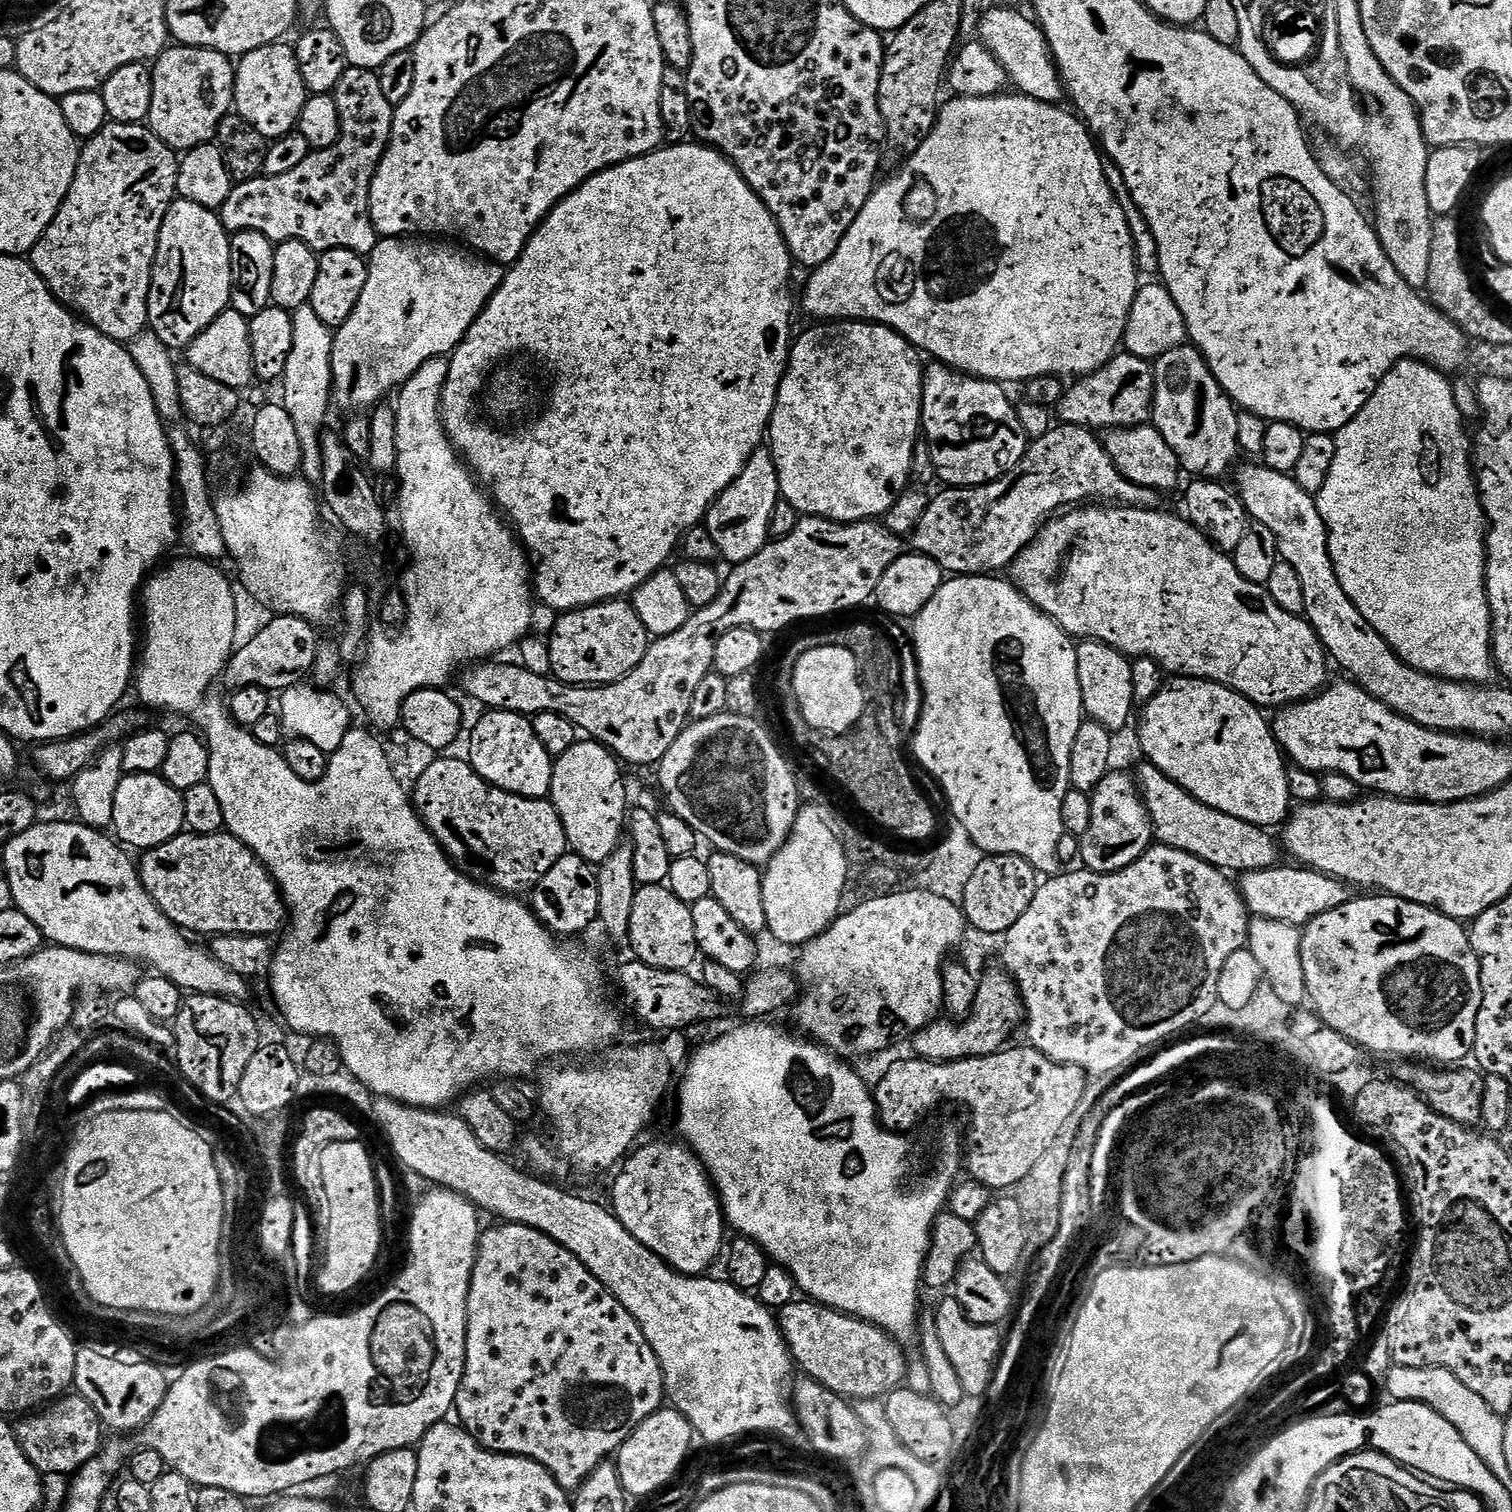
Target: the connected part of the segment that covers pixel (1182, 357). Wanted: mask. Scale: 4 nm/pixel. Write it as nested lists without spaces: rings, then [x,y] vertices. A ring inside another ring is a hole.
[[[1183,346],[1162,354],[1154,361],[1154,402],[1151,427],[1166,438],[1181,469],[1196,478],[1224,478],[1233,471],[1236,455],[1241,455],[1238,440],[1238,409],[1220,389],[1210,366],[1195,346]]]

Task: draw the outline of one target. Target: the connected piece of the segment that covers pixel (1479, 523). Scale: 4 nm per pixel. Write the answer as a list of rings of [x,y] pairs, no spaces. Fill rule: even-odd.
[[[1401,358],[1396,365],[1382,378],[1378,390],[1354,414],[1346,426],[1335,433],[1336,453],[1334,463],[1330,466],[1330,474],[1326,477],[1326,486],[1316,495],[1318,514],[1322,514],[1322,522],[1328,531],[1328,553],[1336,571],[1338,582],[1342,582],[1342,590],[1362,610],[1362,618],[1386,638],[1386,642],[1398,654],[1400,660],[1406,661],[1411,668],[1426,673],[1428,676],[1439,676],[1442,680],[1458,680],[1466,684],[1487,685],[1494,676],[1494,661],[1492,658],[1492,611],[1488,605],[1486,590],[1486,562],[1488,550],[1486,547],[1486,521],[1484,507],[1480,501],[1480,488],[1476,484],[1474,460],[1470,455],[1470,436],[1464,433],[1466,421],[1459,413],[1454,402],[1452,380],[1439,368],[1424,363],[1415,358]]]

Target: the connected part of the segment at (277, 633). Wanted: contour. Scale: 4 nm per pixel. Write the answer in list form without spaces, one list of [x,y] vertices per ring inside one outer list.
[[[279,614],[273,615],[271,619],[272,621],[261,632],[254,633],[245,644],[243,641],[228,659],[228,667],[224,670],[222,680],[223,683],[229,684],[229,689],[259,686],[259,688],[265,688],[270,694],[280,694],[284,689],[301,683],[311,673],[318,645],[318,637],[316,638],[316,632],[312,629],[315,628],[313,621]]]

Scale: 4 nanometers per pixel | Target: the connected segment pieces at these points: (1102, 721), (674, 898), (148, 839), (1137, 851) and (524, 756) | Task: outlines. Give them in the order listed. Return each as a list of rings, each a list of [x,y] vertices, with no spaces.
[[[1086,640],[1077,643],[1078,654],[1078,686],[1082,686],[1082,706],[1085,717],[1093,724],[1100,724],[1107,732],[1119,734],[1128,724],[1128,719],[1133,719],[1134,705],[1134,674],[1132,673],[1132,660],[1119,652],[1117,648],[1111,648],[1103,644],[1101,640]]]
[[[641,884],[634,894],[634,906],[630,906],[630,930],[626,941],[632,947],[631,955],[646,966],[654,966],[658,970],[671,972],[688,972],[696,956],[701,955],[698,938],[694,938],[694,914],[692,905],[682,902],[678,894],[674,894],[664,884]]]
[[[155,772],[133,776],[125,774],[120,780],[118,794],[114,794],[112,828],[115,839],[129,849],[140,848],[139,850],[157,848],[170,842],[170,838],[179,836],[186,828],[183,800],[184,793],[170,786],[163,775]]]
[[[1110,770],[1102,782],[1090,795],[1092,805],[1090,806],[1090,826],[1084,836],[1079,837],[1079,863],[1089,872],[1117,872],[1126,866],[1130,866],[1136,861],[1147,848],[1154,843],[1154,833],[1152,831],[1152,819],[1148,813],[1148,807],[1144,805],[1144,798],[1140,790],[1139,783],[1132,780],[1124,772]]]
[[[488,710],[466,740],[466,759],[472,769],[496,788],[531,800],[545,799],[552,790],[553,756],[538,742],[529,717]]]

